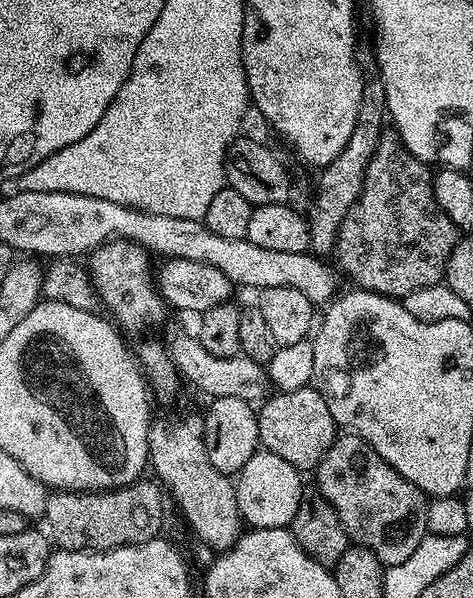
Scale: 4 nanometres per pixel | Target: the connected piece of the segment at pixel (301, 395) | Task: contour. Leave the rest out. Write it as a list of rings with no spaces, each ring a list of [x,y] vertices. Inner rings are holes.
[[[312,385],[274,395],[273,399],[271,397],[265,398],[258,407],[256,420],[260,434],[260,447],[282,457],[282,461],[290,461],[290,465],[294,465],[301,473],[311,472],[322,461],[322,457],[330,449],[333,439],[338,434],[338,425],[330,413],[330,405],[326,405],[326,401]]]

